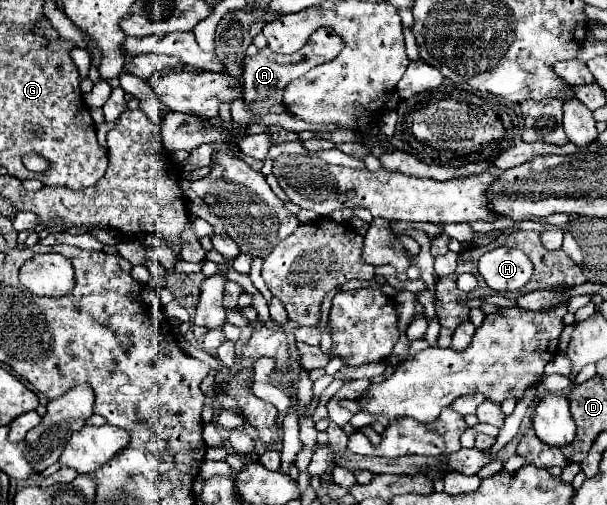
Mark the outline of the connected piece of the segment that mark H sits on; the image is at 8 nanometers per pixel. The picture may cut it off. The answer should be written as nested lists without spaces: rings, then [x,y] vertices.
[[[506,246],[482,254],[478,270],[484,282],[496,292],[516,292],[532,278],[530,258],[522,250]]]

